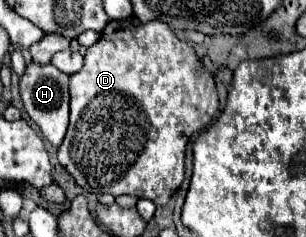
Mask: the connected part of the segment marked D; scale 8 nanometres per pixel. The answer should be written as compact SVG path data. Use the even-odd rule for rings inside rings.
M135 16L111 20L101 32L99 42L87 48L83 68L71 76L71 122L59 146L59 164L75 182L93 194L131 194L147 198L155 206L165 206L183 182L183 160L189 138L207 128L219 110L219 96L213 74L203 66L195 50L179 40L161 22L143 24Z

